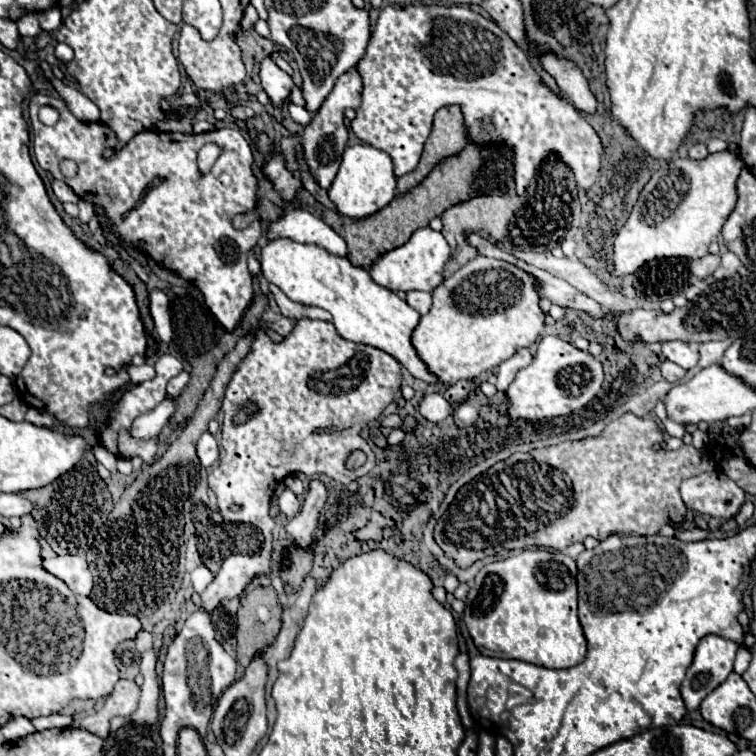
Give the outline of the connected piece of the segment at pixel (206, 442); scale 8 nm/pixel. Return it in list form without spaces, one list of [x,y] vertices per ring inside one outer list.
[[[204,433],[198,439],[196,451],[198,451],[202,467],[212,467],[216,463],[216,459],[218,459],[218,443],[216,443],[216,439],[210,433]]]

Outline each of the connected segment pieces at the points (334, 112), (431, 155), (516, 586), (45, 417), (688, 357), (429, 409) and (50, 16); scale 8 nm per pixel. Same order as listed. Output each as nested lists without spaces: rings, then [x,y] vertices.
[[[352,69],[344,75],[338,77],[334,89],[322,103],[322,107],[314,113],[312,121],[304,127],[302,131],[302,149],[304,149],[304,161],[314,177],[314,181],[322,189],[330,189],[330,183],[334,181],[334,175],[338,173],[340,161],[342,161],[342,151],[348,143],[348,131],[344,127],[344,109],[346,107],[358,107],[360,105],[360,93],[362,93],[362,81],[360,75]]]
[[[442,107],[434,117],[434,129],[424,145],[424,153],[420,157],[418,167],[412,173],[406,173],[398,179],[396,193],[404,195],[406,191],[412,191],[426,175],[446,157],[458,155],[462,147],[466,147],[468,139],[464,133],[464,121],[460,107]]]
[[[526,549],[504,561],[488,563],[480,569],[466,597],[464,623],[484,656],[500,659],[520,659],[548,669],[568,669],[584,661],[586,637],[578,621],[576,593],[576,561],[560,551]]]
[[[28,409],[26,419],[28,419],[30,423],[38,425],[38,427],[48,427],[48,429],[54,429],[54,419],[52,419],[48,413],[40,411],[40,409]]]
[[[670,341],[670,343],[662,343],[662,355],[680,365],[682,369],[690,369],[698,363],[698,353],[694,347],[690,347],[688,343],[682,343],[682,341]]]
[[[428,393],[428,395],[424,395],[418,411],[420,411],[420,415],[426,417],[428,421],[440,423],[440,421],[446,419],[448,415],[452,415],[452,405],[450,405],[440,393]]]
[[[52,7],[52,9],[48,9],[48,11],[40,11],[40,13],[38,13],[38,21],[40,21],[40,27],[42,27],[44,31],[54,31],[54,29],[58,29],[60,23],[62,23],[60,9]]]

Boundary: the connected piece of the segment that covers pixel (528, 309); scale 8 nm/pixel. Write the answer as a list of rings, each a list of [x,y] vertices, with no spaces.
[[[476,255],[434,291],[432,309],[422,315],[412,333],[412,345],[422,361],[444,385],[458,379],[476,379],[510,359],[518,349],[530,347],[544,331],[540,287],[524,269]]]

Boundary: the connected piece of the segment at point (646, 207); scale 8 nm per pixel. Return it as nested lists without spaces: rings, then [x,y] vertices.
[[[730,151],[708,155],[702,161],[678,157],[664,163],[646,183],[628,221],[614,237],[610,275],[626,277],[652,259],[704,257],[736,205],[736,179],[742,165],[742,159]]]

